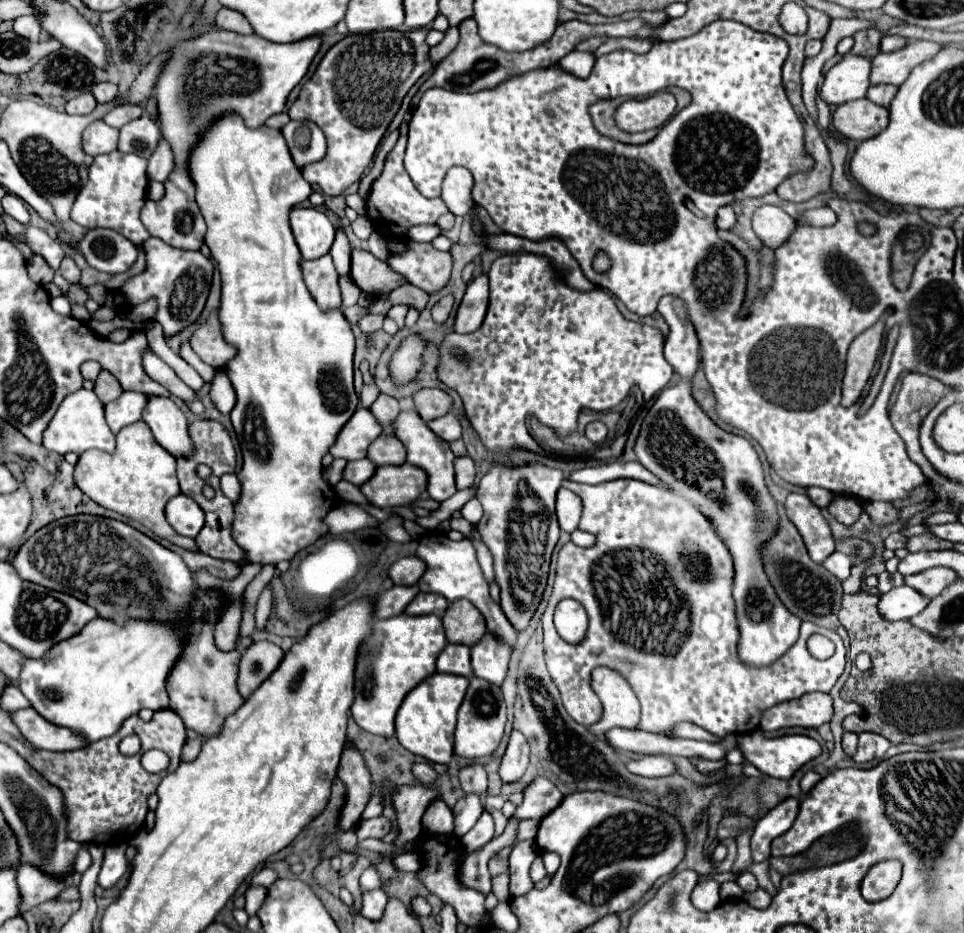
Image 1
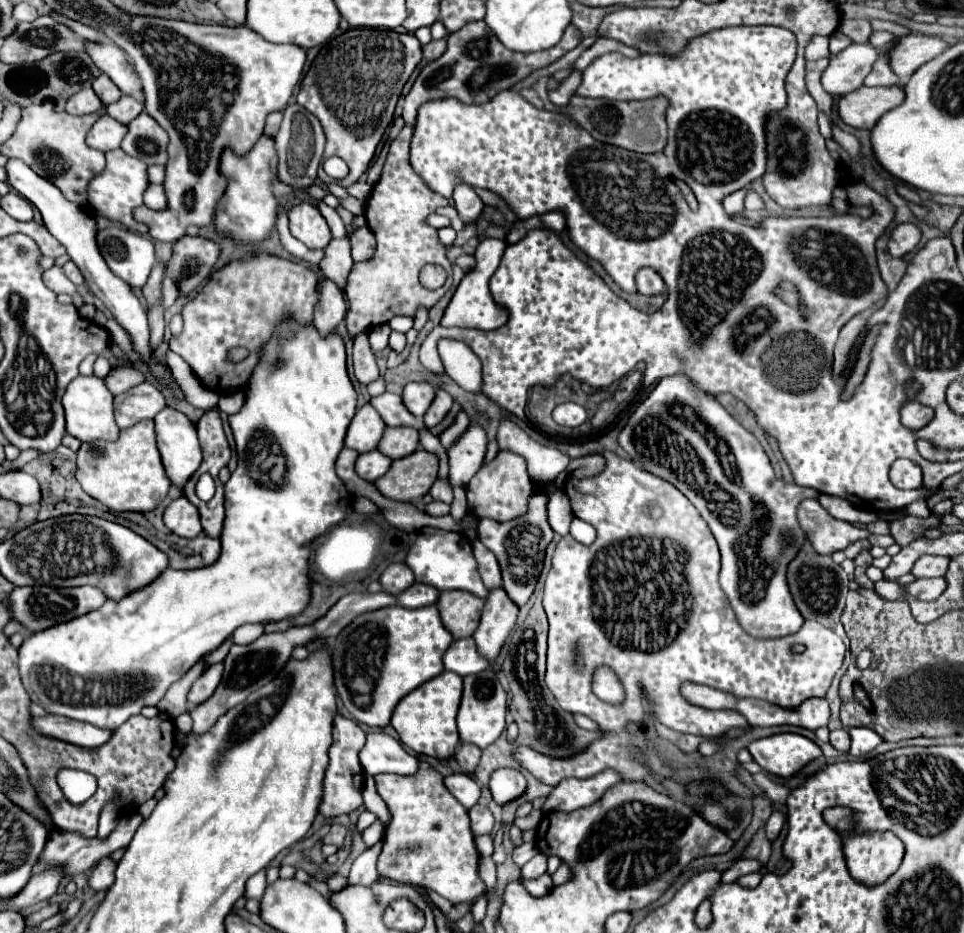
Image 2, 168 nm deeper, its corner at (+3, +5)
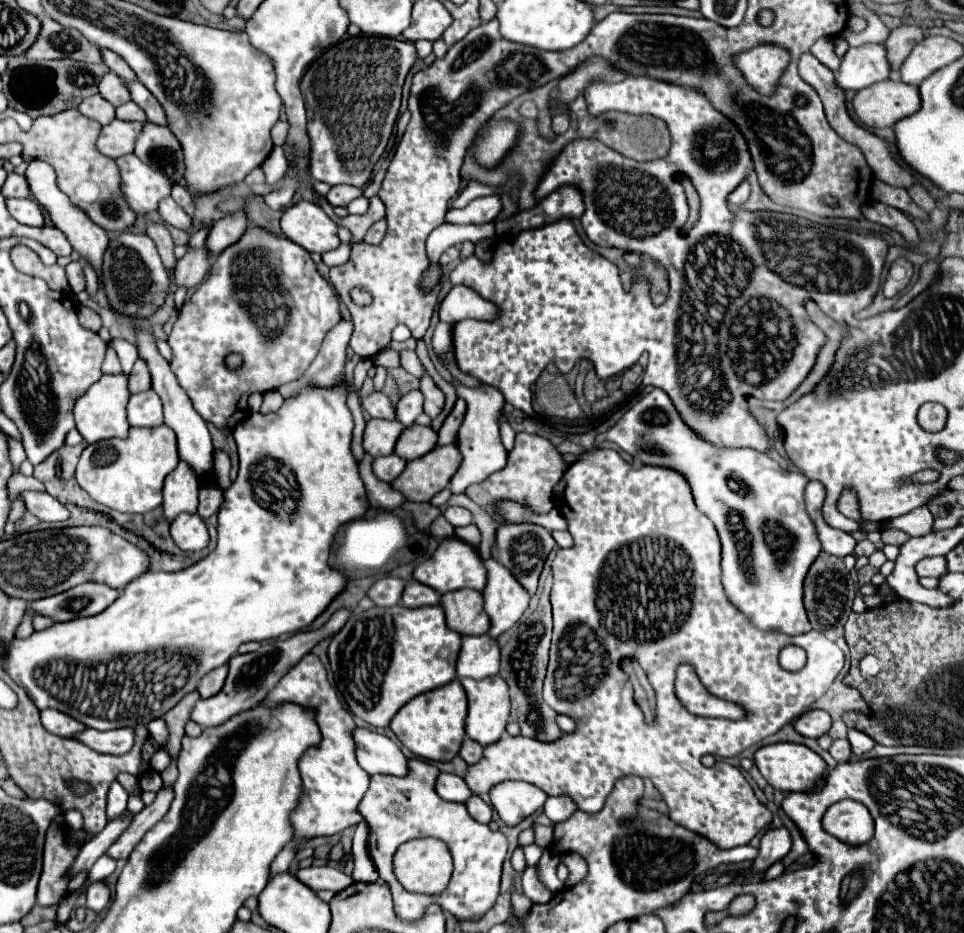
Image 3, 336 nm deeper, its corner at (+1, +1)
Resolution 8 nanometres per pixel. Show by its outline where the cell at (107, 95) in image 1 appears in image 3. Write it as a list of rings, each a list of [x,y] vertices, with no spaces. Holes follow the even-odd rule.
[[[106,73],[106,75],[102,77],[98,89],[100,89],[100,95],[102,95],[108,103],[112,103],[114,107],[130,101],[130,93],[128,93],[124,81],[122,81],[118,75],[114,75],[114,73]]]

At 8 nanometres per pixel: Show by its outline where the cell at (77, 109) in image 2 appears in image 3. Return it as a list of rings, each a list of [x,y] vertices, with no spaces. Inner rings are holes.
[[[92,95],[88,99],[84,99],[78,105],[78,111],[94,121],[98,121],[100,125],[108,125],[116,115],[114,115],[114,107],[110,103],[106,103],[102,99],[102,95]]]

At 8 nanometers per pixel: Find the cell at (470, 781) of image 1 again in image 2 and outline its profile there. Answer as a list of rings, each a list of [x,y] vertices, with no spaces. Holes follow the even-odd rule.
[[[460,743],[460,747],[456,749],[456,761],[460,763],[460,767],[468,773],[474,773],[478,763],[480,763],[480,747],[472,745],[472,743]]]

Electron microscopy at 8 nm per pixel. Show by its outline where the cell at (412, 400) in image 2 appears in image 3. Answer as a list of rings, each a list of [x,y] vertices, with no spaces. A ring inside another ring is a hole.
[[[410,391],[396,405],[396,419],[404,427],[414,425],[416,417],[422,413],[422,407],[424,407],[424,395],[422,395],[422,391]]]

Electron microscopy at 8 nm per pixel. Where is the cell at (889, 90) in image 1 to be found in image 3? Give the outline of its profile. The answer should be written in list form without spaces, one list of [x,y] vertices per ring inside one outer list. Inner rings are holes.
[[[904,25],[904,27],[898,27],[898,29],[890,31],[884,47],[886,47],[886,57],[888,57],[888,65],[890,65],[892,75],[896,75],[900,71],[900,65],[904,63],[906,55],[922,39],[924,39],[922,29],[918,29],[914,25]]]

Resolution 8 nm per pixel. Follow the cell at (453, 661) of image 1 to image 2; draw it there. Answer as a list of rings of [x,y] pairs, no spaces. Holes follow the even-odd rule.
[[[472,637],[452,641],[444,655],[444,667],[446,671],[452,671],[460,677],[482,673],[490,667],[490,661],[478,653],[478,647]]]

